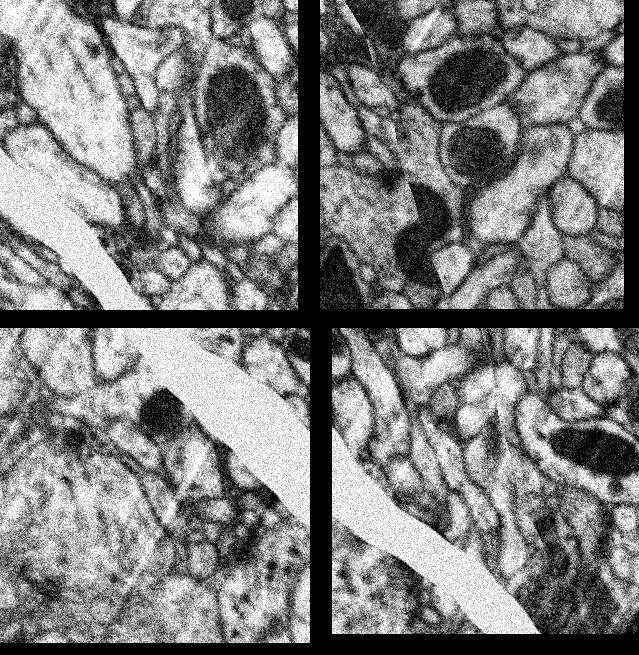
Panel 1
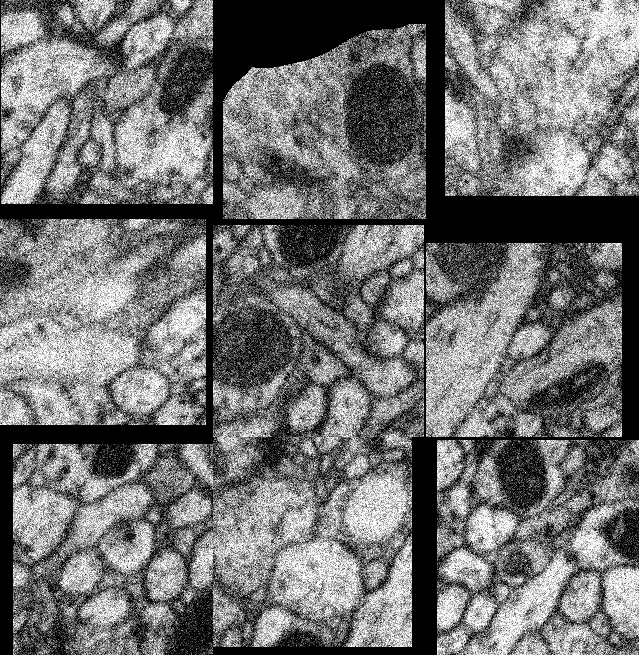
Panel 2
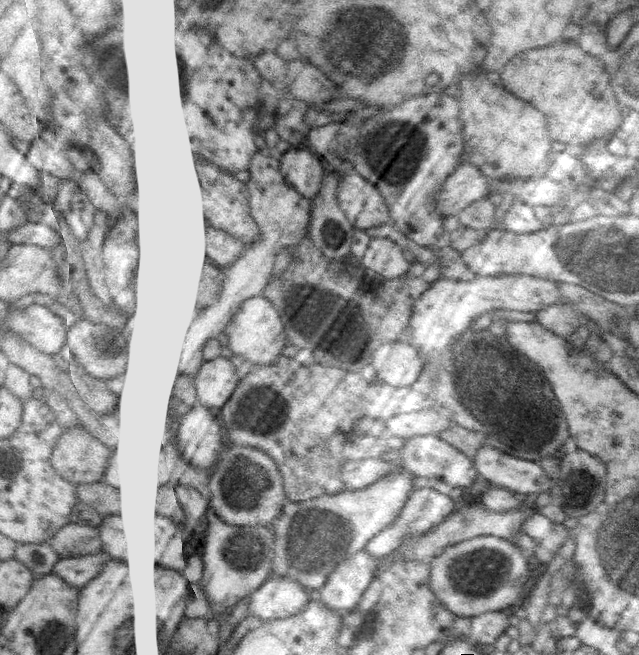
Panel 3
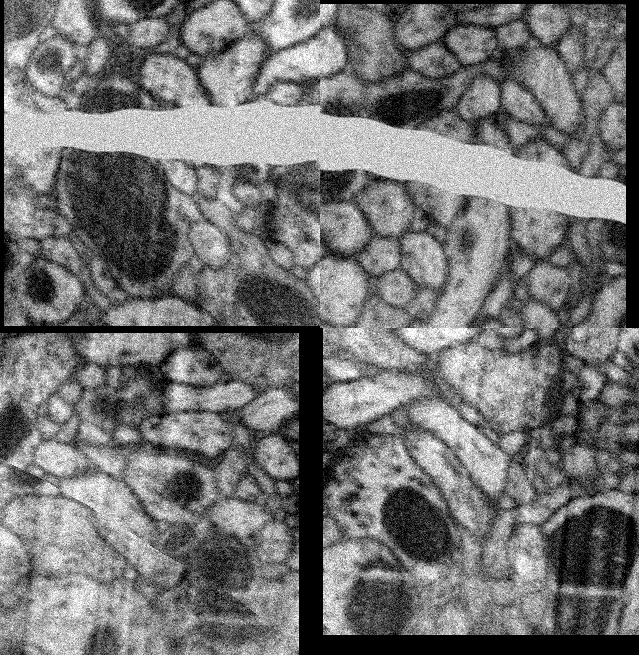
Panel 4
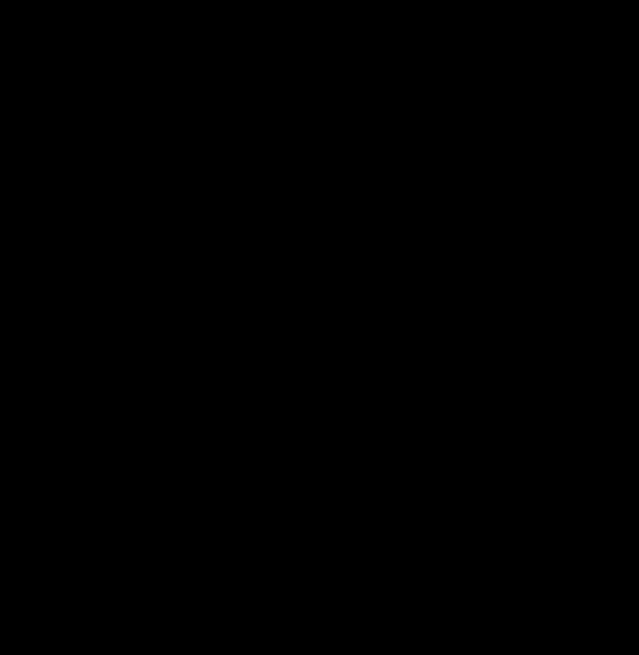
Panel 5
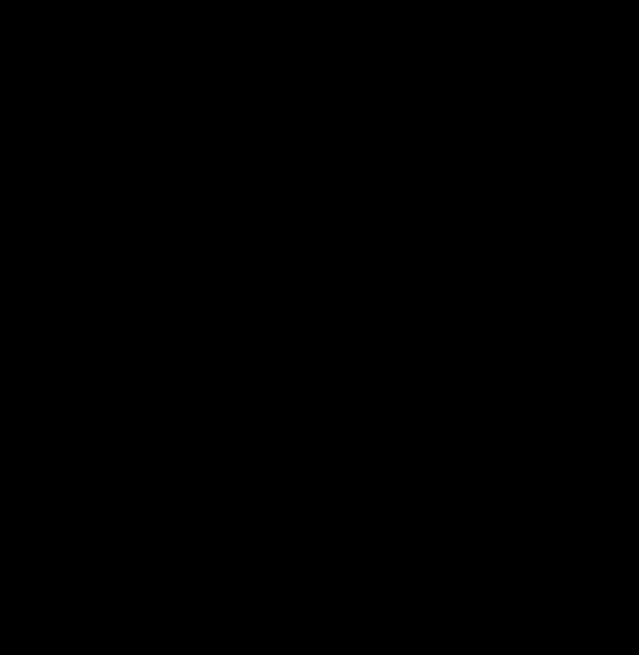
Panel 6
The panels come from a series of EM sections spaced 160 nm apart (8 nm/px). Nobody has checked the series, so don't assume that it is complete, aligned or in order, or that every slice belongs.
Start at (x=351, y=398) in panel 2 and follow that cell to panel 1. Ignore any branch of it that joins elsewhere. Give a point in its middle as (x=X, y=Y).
(x=268, y=368)

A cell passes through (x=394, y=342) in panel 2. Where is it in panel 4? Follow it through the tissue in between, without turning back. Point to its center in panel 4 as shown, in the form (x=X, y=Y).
(x=192, y=364)

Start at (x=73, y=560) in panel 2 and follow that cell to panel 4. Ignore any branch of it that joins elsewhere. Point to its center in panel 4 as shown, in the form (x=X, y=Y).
(x=211, y=244)

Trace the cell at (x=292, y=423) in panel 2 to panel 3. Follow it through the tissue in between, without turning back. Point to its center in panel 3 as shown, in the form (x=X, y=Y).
(x=300, y=172)

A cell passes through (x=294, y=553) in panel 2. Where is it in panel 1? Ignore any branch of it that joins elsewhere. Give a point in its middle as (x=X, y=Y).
(x=57, y=336)

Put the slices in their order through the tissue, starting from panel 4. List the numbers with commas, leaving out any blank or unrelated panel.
4, 3, 1, 2

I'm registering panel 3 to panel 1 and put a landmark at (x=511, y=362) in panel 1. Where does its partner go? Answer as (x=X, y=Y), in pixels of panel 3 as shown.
(x=81, y=331)

